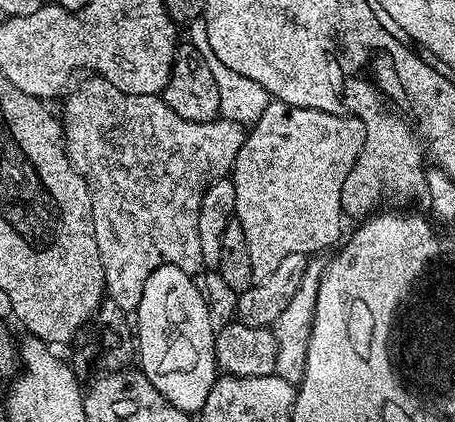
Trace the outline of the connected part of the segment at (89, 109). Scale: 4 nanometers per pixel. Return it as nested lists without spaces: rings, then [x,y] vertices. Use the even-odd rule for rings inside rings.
[[[102,77],[85,78],[85,82],[77,81],[63,99],[64,150],[90,192],[107,301],[125,312],[135,312],[150,272],[160,266],[177,266],[195,275],[196,269],[204,266],[198,244],[198,208],[208,185],[231,171],[246,130],[241,123],[227,120],[187,122],[164,103],[160,94],[123,94]]]

